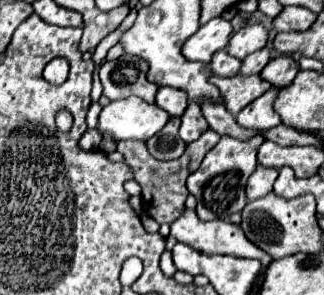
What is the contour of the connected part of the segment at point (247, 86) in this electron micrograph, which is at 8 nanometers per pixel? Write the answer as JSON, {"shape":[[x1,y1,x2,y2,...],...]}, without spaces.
{"shape":[[210,76,208,78,210,84,214,84,220,90,220,96,226,104,226,110,230,114,238,114,242,108,246,108,250,102,254,102,256,98,260,98,264,92,268,92,272,88,272,84,268,84,266,80,262,80,260,76,232,76,232,78,218,78,218,76]]}

